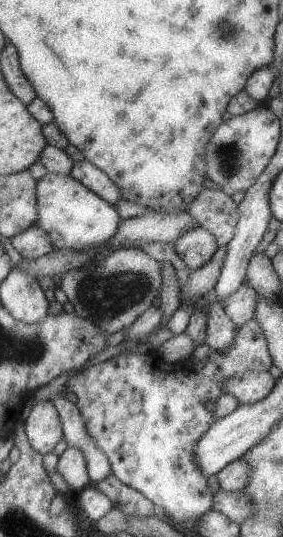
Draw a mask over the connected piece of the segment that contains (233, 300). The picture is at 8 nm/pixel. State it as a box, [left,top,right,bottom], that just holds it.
[221,282,256,327]

